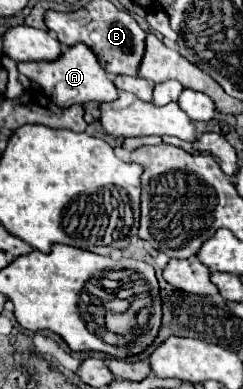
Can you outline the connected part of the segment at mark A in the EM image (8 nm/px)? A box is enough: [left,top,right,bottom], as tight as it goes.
[18,44,118,108]

